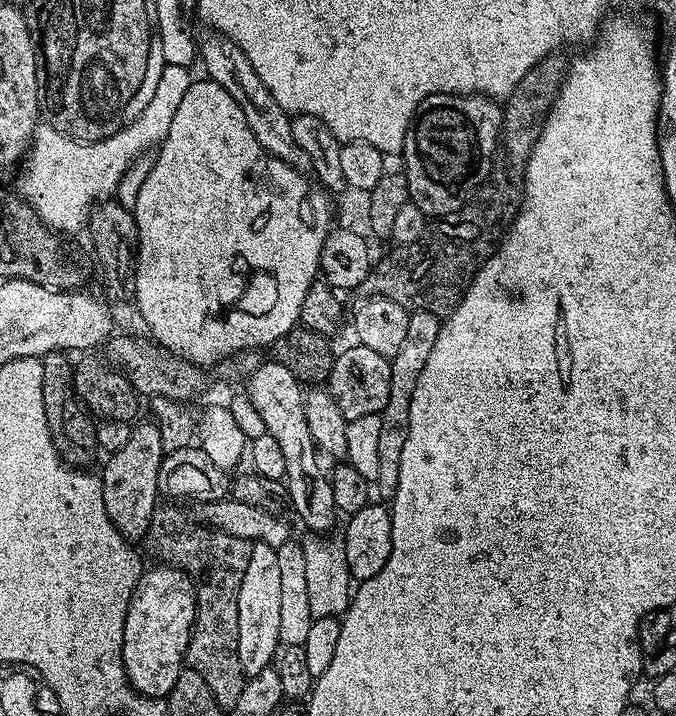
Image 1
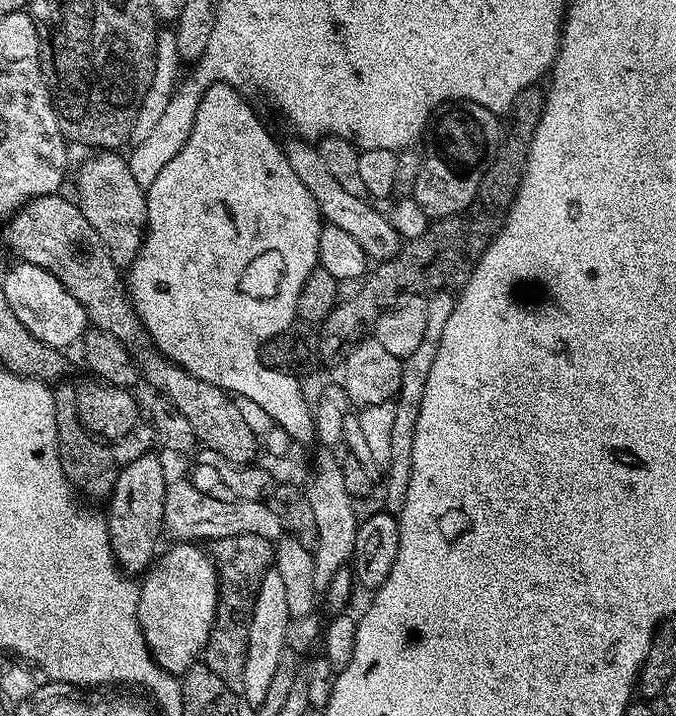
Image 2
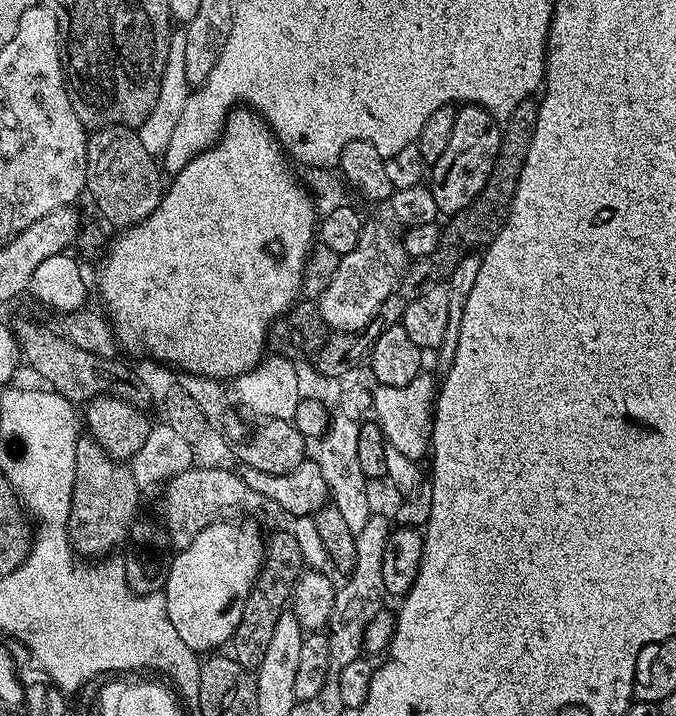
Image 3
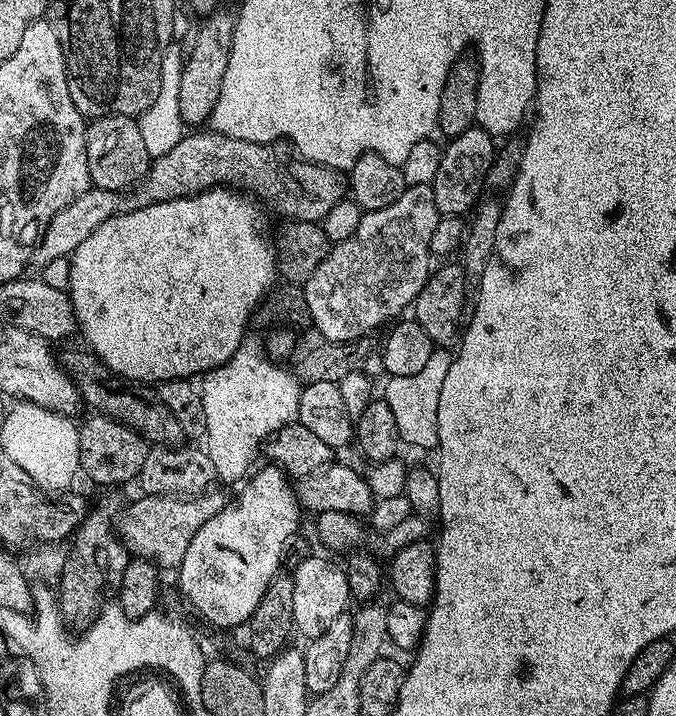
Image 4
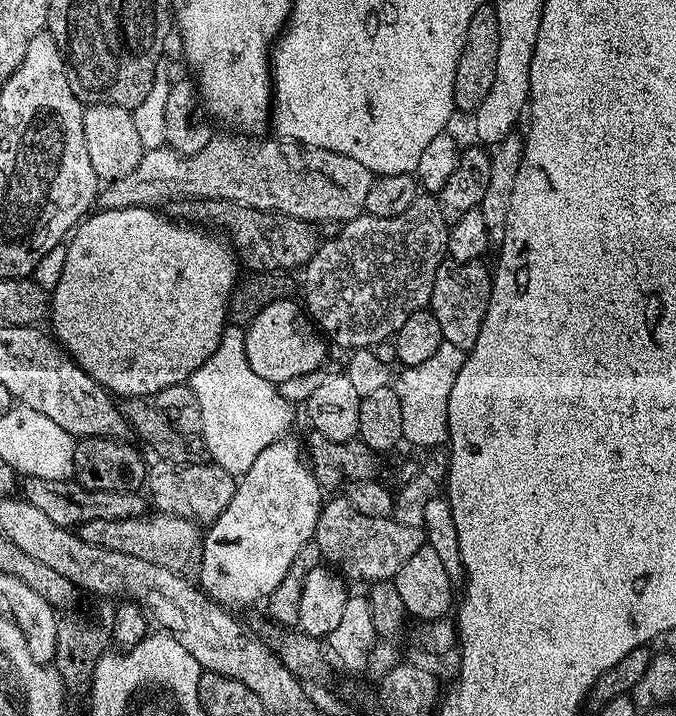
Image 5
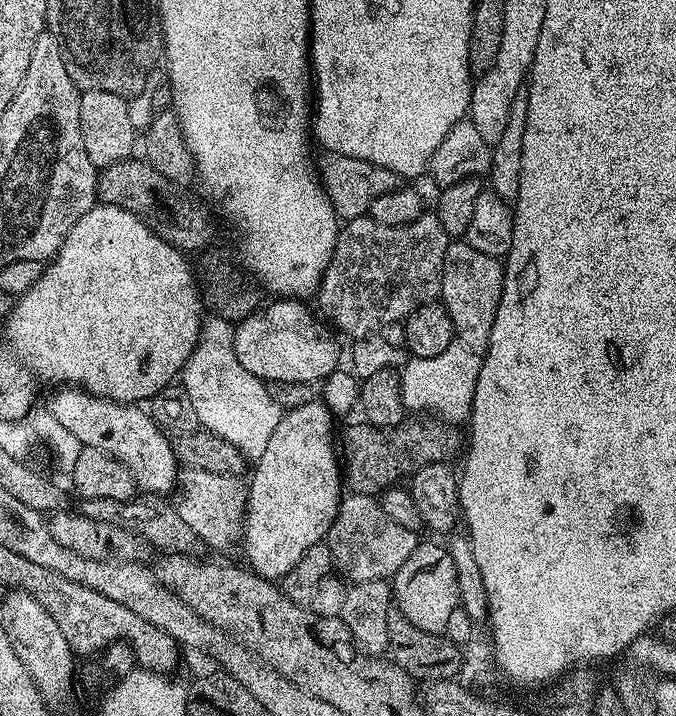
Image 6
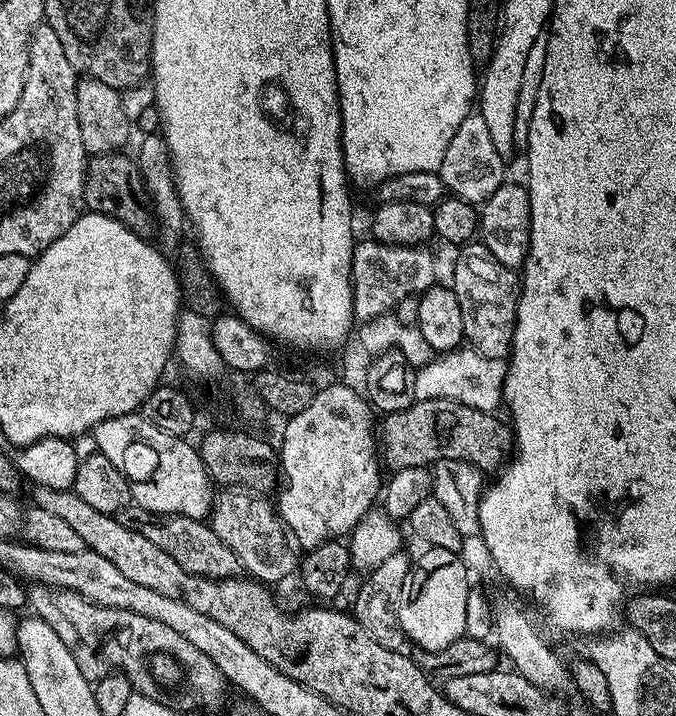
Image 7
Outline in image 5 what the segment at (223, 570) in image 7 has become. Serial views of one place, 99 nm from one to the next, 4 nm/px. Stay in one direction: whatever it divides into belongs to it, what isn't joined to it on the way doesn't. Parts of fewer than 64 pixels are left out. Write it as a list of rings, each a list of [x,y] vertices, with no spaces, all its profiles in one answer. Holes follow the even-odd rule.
[[[27,477],[22,484],[23,499],[29,500],[38,510],[43,510],[58,526],[75,529],[86,522],[98,519],[130,519],[143,516],[149,511],[150,504],[139,491],[123,492],[122,490],[90,490],[77,484],[75,479],[43,480],[42,478]]]

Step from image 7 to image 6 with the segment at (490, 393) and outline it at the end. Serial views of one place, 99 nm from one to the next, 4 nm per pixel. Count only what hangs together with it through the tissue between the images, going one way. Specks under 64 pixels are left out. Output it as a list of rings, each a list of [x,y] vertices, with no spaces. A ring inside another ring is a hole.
[[[460,341],[453,342],[433,358],[411,357],[401,369],[403,404],[407,411],[418,414],[420,410],[430,410],[450,424],[467,421],[471,417],[474,386],[481,372],[482,358],[479,353],[470,351]]]

